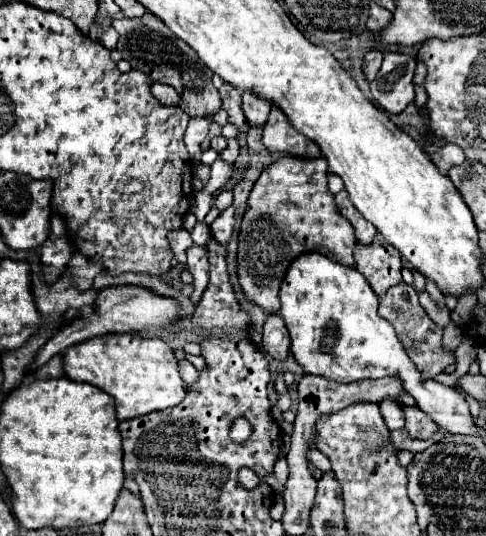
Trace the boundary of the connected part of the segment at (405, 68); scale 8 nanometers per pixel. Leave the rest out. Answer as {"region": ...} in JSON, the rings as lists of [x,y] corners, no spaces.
{"region":[[[387,53],[377,77],[369,83],[373,103],[391,115],[399,115],[413,99],[415,59],[403,53]]]}

